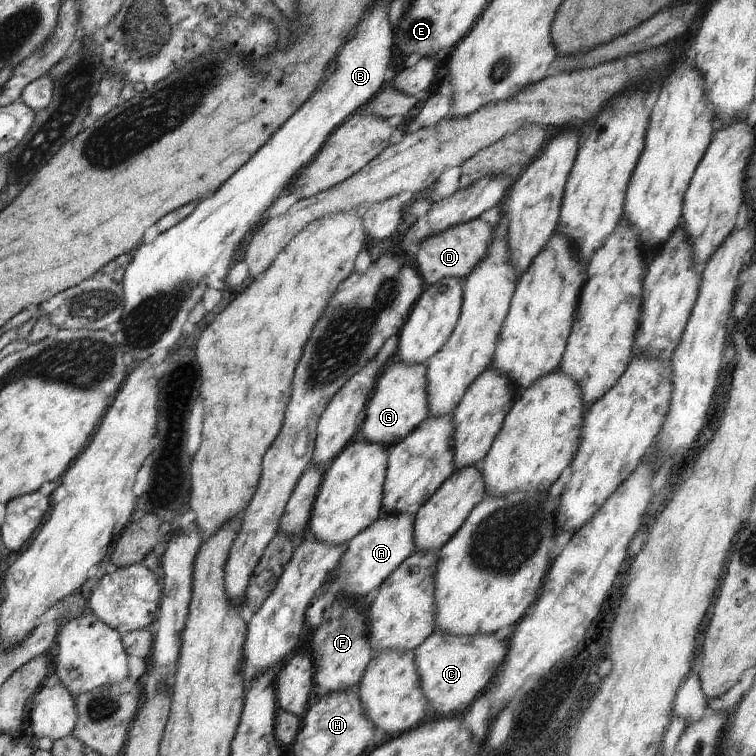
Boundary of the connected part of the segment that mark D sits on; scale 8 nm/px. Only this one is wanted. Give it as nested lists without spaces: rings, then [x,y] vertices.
[[[475,218],[465,224],[453,226],[443,234],[427,238],[413,251],[411,258],[427,286],[435,285],[447,278],[459,278],[462,282],[485,256],[487,246],[491,244],[491,238],[493,238],[491,226]]]

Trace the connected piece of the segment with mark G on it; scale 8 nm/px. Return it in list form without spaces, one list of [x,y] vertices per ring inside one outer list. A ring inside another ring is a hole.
[[[391,364],[377,382],[377,388],[364,413],[359,436],[367,442],[384,444],[387,448],[397,445],[430,418],[428,370],[426,364]]]

